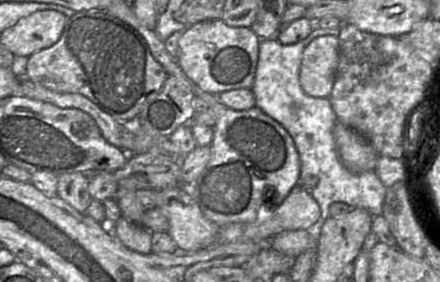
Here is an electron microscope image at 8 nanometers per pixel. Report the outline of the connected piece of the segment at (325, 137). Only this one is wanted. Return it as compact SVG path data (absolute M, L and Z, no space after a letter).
M317 28L303 40L290 45L281 44L276 38L261 40L259 43L258 62L254 77L254 83L251 90L255 97L255 105L266 115L277 121L292 137L300 159L300 176L297 185L304 187L304 180L308 175L318 177L317 185L310 190L311 196L320 207L320 218L327 220L330 217L329 206L334 202L344 202L352 208L364 208L372 216L382 214L383 202L385 199L387 187L378 178L374 170L353 173L350 172L341 162L335 145L333 129L338 121L337 116L332 109L328 98L311 97L301 88L299 82L299 71L302 60L302 54L305 47L315 38L325 35L339 35L340 28Z

